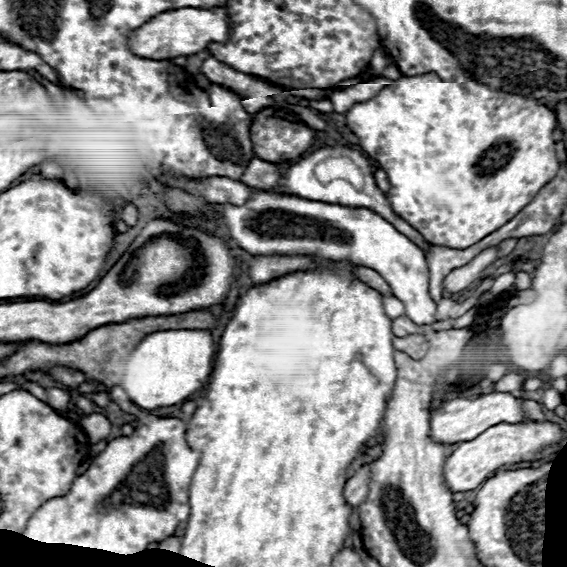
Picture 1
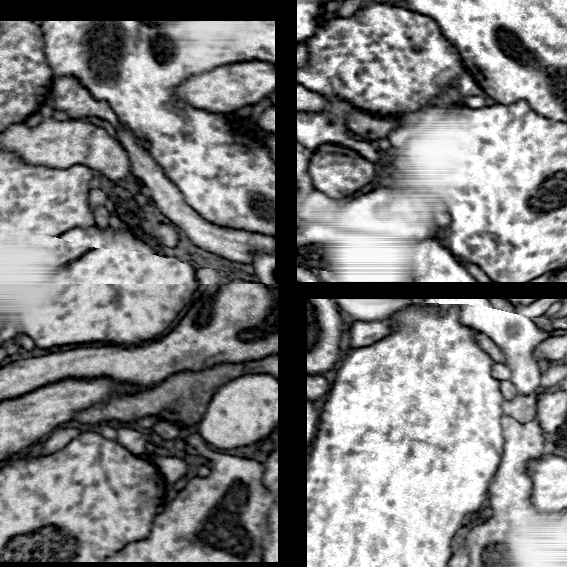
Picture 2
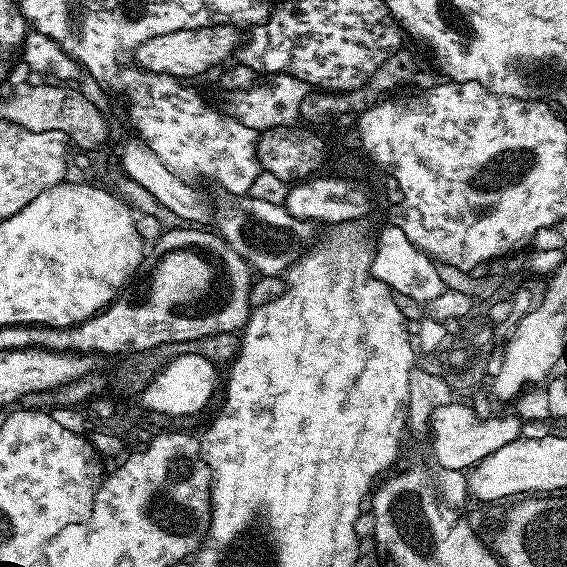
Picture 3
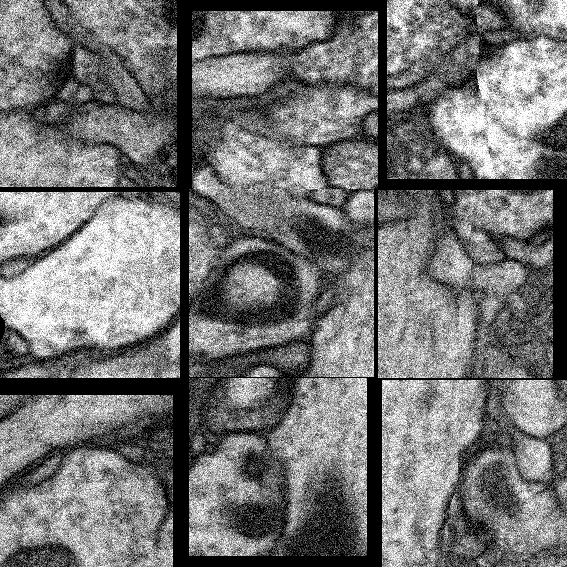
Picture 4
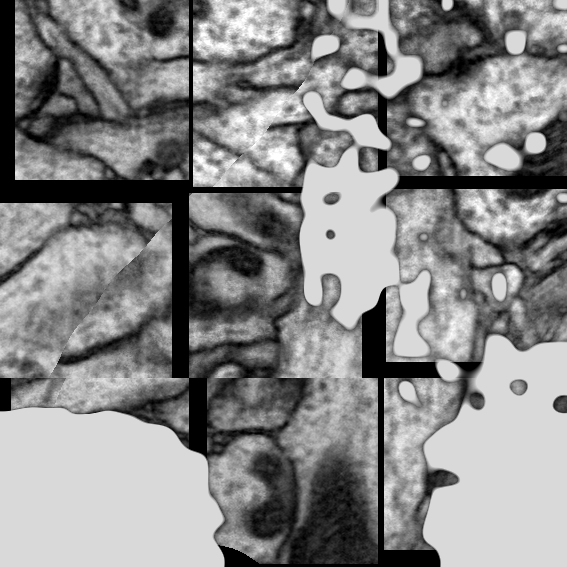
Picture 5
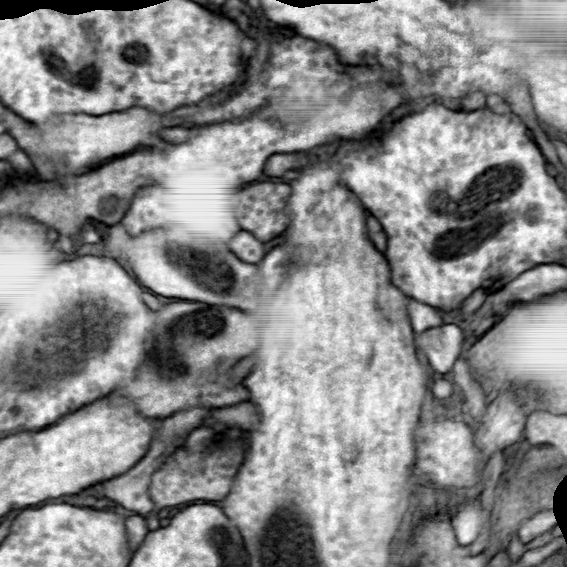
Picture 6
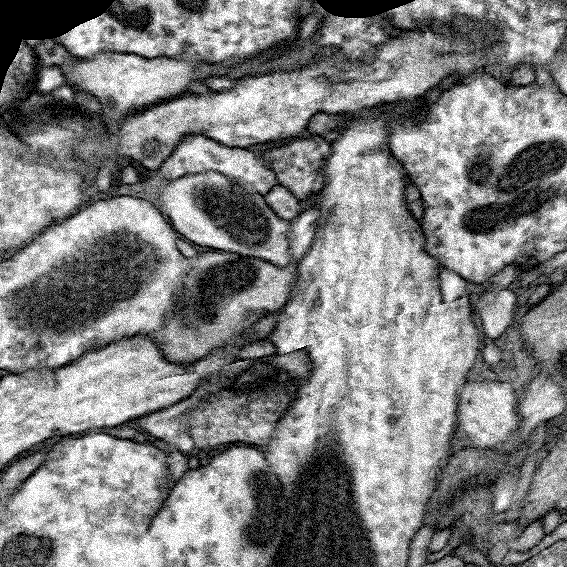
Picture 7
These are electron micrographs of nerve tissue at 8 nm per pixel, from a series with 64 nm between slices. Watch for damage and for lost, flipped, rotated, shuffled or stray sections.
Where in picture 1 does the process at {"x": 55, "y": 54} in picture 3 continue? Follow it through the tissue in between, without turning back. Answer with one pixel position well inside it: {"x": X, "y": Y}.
{"x": 9, "y": 57}

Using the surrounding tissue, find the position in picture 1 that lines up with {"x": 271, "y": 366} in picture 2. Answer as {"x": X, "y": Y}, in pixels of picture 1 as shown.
{"x": 194, "y": 322}

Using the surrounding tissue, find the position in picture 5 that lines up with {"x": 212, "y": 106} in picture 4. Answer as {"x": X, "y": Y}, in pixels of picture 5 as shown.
{"x": 182, "y": 106}

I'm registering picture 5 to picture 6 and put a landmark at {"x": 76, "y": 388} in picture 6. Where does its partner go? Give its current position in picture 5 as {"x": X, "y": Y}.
{"x": 107, "y": 323}

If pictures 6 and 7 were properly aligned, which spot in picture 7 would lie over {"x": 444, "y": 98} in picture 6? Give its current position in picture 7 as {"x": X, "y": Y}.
{"x": 494, "y": 72}

